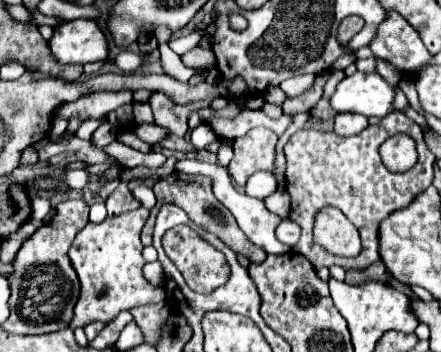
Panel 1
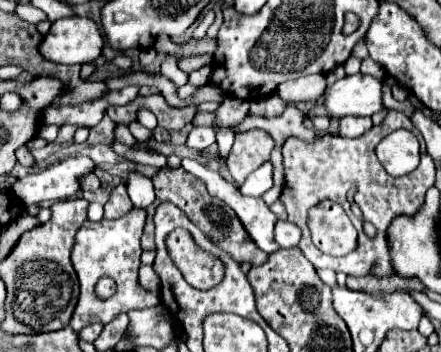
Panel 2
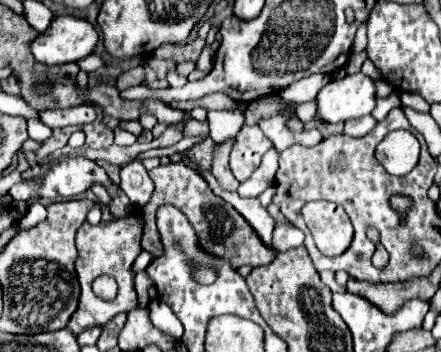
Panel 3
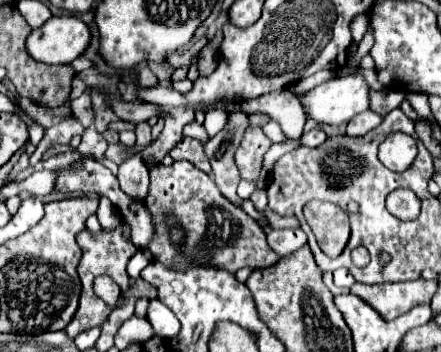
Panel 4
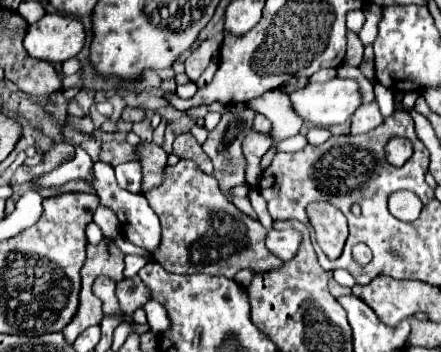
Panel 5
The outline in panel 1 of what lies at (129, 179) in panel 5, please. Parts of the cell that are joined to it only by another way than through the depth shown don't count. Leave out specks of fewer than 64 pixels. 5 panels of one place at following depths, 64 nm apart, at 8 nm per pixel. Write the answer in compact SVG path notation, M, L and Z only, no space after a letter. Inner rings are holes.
M138 184L138 186L132 190L132 196L134 196L144 208L148 208L148 210L156 204L156 198L154 198L152 188L146 186L146 184Z

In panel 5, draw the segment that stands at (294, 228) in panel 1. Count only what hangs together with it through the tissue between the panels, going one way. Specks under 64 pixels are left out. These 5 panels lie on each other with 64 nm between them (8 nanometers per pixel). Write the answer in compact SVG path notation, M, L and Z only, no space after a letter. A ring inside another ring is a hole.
M272 230L266 236L268 250L278 256L282 262L288 262L296 256L300 246L300 234L296 230Z

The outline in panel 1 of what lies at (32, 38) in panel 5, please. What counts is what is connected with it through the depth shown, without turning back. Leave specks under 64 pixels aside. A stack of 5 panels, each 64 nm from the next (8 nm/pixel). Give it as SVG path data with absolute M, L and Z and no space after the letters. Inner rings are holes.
M78 18L62 22L54 28L48 42L52 56L60 64L88 64L104 62L108 54L108 42L94 20Z

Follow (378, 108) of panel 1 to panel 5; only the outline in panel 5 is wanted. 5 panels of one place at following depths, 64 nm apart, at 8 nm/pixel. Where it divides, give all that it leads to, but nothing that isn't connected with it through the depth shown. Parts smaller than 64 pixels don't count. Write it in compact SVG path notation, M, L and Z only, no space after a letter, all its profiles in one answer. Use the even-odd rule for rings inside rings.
M334 78L324 84L312 82L288 94L294 112L320 128L344 124L362 104L358 84L354 80Z

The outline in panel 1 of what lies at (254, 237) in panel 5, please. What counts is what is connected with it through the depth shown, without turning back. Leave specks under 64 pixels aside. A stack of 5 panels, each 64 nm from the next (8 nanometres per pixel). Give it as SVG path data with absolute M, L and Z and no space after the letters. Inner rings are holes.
M172 172L170 176L164 176L164 178L160 178L160 180L154 184L154 194L156 194L156 206L150 210L149 218L146 220L146 224L144 224L144 230L142 230L142 244L144 244L144 246L150 246L152 244L155 220L160 210L160 204L162 204L162 202L170 202L170 204L176 204L176 206L180 206L182 210L186 210L186 214L190 216L190 220L192 220L196 226L200 226L200 228L216 234L216 236L218 236L228 248L232 248L236 254L246 256L246 258L248 258L250 262L254 262L254 264L260 264L260 262L266 260L268 254L266 254L262 248L254 246L254 244L246 238L246 234L244 234L244 232L240 230L240 226L236 224L236 218L232 216L232 212L228 212L228 208L222 206L222 204L216 200L216 196L214 196L212 190L210 190L210 180L208 180L206 176L190 176L190 174L184 174L184 172Z

